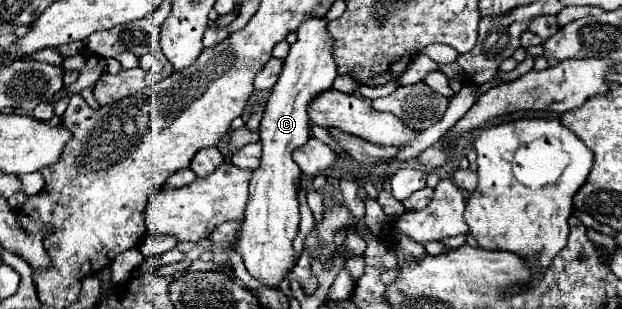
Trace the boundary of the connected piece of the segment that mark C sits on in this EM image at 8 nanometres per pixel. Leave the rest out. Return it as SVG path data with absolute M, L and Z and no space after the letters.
M306 19L306 23L298 27L298 41L290 47L290 53L284 59L282 73L272 89L260 123L260 141L264 151L260 167L254 171L250 181L250 199L236 247L240 249L248 273L270 287L276 287L284 279L284 275L294 267L296 259L292 251L292 239L296 237L300 223L296 193L302 171L294 163L292 153L310 139L310 103L320 93L330 89L338 75L330 51L330 35L326 35L326 25L326 19Z

